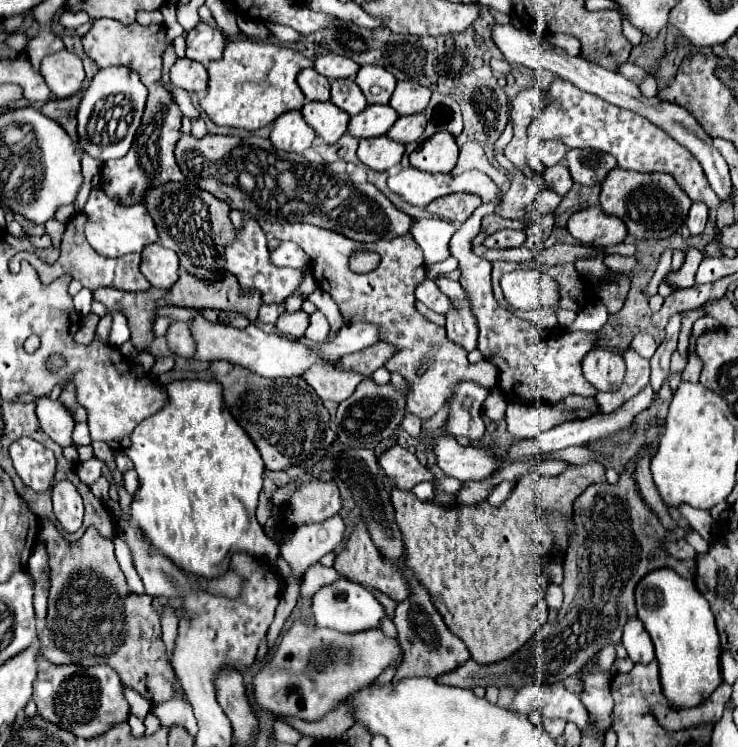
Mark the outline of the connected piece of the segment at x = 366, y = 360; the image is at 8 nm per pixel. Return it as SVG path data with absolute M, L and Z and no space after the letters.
M378 342L376 346L370 346L368 350L356 352L356 354L348 354L342 358L344 368L360 372L364 376L372 376L372 372L380 366L384 366L392 354L396 352L396 346L390 342Z

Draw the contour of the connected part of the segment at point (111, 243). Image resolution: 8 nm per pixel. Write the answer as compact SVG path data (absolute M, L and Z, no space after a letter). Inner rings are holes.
M92 188L84 212L90 218L90 222L86 224L86 238L92 244L92 248L102 256L116 258L130 252L142 252L144 246L160 242L156 224L144 206L130 206L130 208L116 206L116 202L112 202L102 190Z

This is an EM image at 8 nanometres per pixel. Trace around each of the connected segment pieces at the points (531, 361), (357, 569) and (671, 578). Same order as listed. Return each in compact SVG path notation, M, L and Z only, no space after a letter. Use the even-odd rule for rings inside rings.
M486 202L474 210L474 214L460 224L456 234L450 240L450 254L458 258L460 262L460 284L468 296L470 308L474 318L478 320L478 350L488 358L494 366L498 366L500 372L500 388L512 402L512 386L514 386L514 398L518 402L556 402L568 394L580 394L580 396L594 396L598 390L582 376L580 362L584 356L594 348L594 334L584 332L562 332L558 328L538 328L526 320L516 318L512 312L500 308L500 304L494 300L492 294L492 264L484 258L478 258L472 254L472 238L480 232L480 222L486 214L492 214L496 210L498 202Z
M364 526L356 528L350 538L348 538L348 544L346 548L336 556L336 562L334 562L334 568L340 576L348 578L348 580L354 580L354 582L360 582L362 586L368 586L368 588L376 588L384 594L388 594L392 600L396 602L402 602L404 598L408 598L408 584L406 584L406 578L396 570L394 574L394 568L388 560L384 560L380 556L380 552L376 550L376 546L372 544L370 540L370 534Z
M660 568L660 570L648 572L636 584L634 596L636 596L638 618L642 620L656 648L656 658L660 664L660 682L666 698L678 706L688 706L688 708L702 704L722 684L722 672L720 672L722 650L720 650L720 640L718 640L718 632L716 632L716 624L714 624L708 600L696 590L692 580L678 576L672 568Z

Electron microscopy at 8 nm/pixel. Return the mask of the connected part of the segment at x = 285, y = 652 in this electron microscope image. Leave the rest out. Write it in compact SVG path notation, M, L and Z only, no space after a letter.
M294 620L292 628L282 634L270 660L262 664L258 674L254 674L254 700L268 712L314 722L338 708L350 694L370 686L388 666L396 668L402 662L402 654L398 640L386 636L382 628L344 634L308 626L304 620Z

